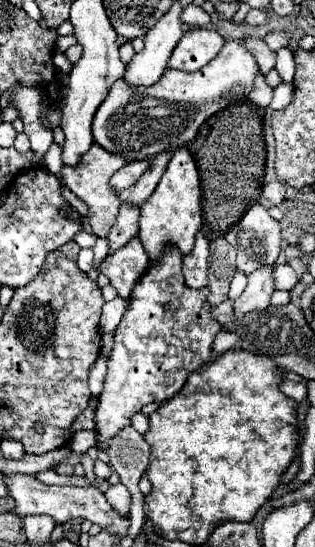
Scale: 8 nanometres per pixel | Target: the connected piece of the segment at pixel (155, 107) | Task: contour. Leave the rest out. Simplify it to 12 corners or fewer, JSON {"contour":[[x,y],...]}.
{"contour":[[226,42],[198,72],[120,78],[94,142],[126,162],[180,148],[250,94],[258,64]]}

